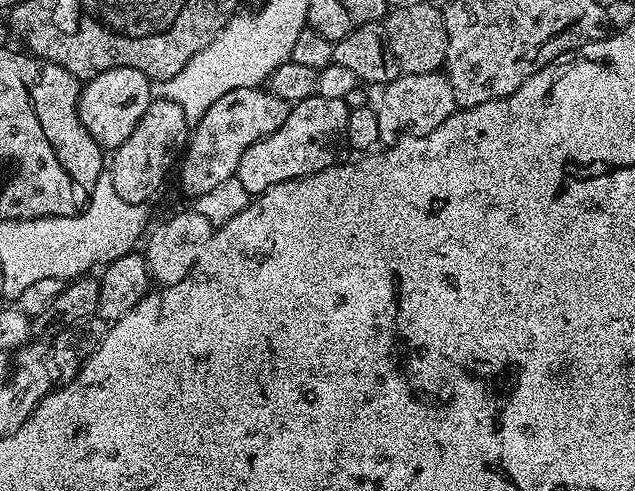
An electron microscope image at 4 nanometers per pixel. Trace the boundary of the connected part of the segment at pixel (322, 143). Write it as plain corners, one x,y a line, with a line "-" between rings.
317,95
297,102
281,127
272,131
272,135
252,143
252,147
240,155
236,174
240,183
244,183
249,193
257,195
281,181
319,173
335,164
339,160
338,148
343,148
346,139
350,111
340,99
324,99

